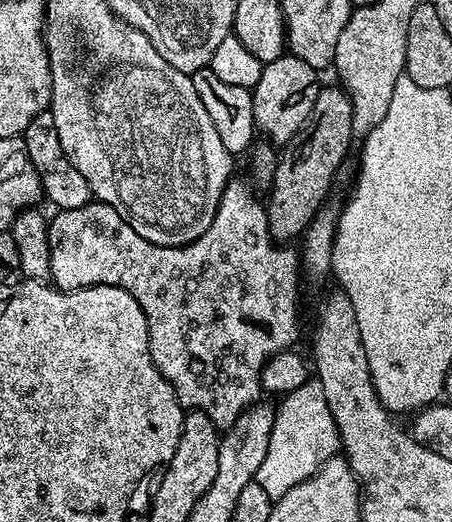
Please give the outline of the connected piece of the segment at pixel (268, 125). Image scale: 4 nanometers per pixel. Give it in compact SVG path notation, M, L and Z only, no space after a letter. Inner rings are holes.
M283 53L282 57L272 60L263 65L260 72L260 80L252 91L254 96L254 124L259 131L267 134L265 136L271 143L285 144L291 142L298 135L298 131L309 123L310 113L316 104L316 96L320 89L319 71L313 70L304 60L300 60L295 54Z

